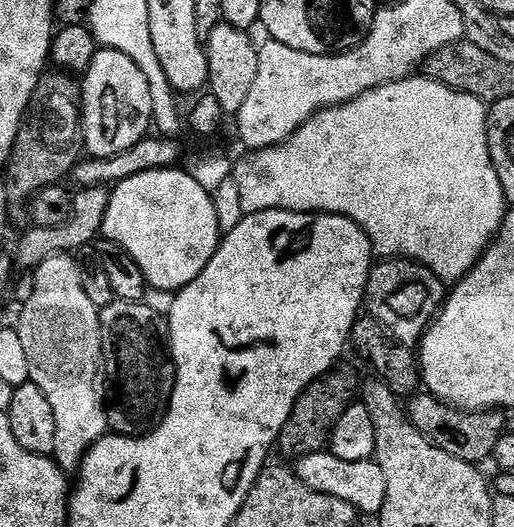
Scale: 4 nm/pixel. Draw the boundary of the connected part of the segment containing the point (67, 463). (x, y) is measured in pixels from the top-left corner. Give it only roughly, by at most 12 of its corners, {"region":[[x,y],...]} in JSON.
{"region":[[79,262],[34,269],[18,330],[65,473],[109,434]]}

